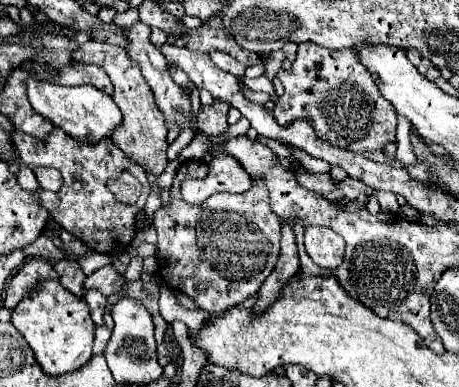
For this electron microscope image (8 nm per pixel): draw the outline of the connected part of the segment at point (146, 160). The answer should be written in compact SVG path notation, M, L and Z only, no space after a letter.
M85 42L79 46L79 50L73 52L73 60L79 60L83 64L97 64L101 66L115 88L113 100L123 112L123 124L117 128L111 136L113 144L135 164L139 164L145 172L151 174L161 174L167 166L167 128L165 128L165 118L161 116L161 110L157 108L153 100L153 92L149 92L149 84L145 84L145 78L141 76L141 68L137 68L137 62L131 60L123 48L117 48L109 42Z

